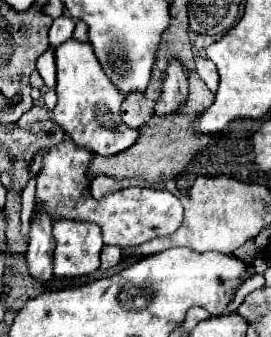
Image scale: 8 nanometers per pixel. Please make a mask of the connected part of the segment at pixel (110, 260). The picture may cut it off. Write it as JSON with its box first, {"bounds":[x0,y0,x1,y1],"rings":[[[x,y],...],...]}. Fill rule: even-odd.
{"bounds":[101,246,121,270],"rings":[[[103,246],[101,250],[101,268],[107,270],[107,268],[113,268],[121,262],[121,248],[117,246]]]}

